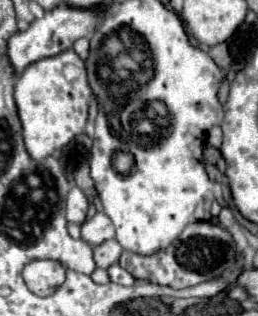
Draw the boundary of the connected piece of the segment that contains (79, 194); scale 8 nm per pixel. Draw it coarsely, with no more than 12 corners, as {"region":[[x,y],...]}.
{"region":[[72,187],[66,203],[66,219],[82,225],[88,211],[84,191]]}

